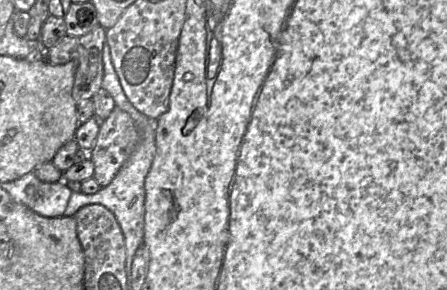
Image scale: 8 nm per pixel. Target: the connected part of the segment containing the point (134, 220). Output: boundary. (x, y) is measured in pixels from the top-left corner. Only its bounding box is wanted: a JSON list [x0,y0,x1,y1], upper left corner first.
[64,40,156,273]

